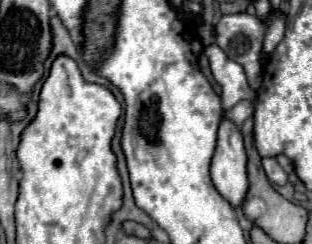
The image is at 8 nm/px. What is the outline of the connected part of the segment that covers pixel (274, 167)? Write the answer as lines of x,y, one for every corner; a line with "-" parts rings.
263,158
263,168
267,178
277,184
277,186
285,186
287,184
287,174
283,172
283,168
277,164
275,158

